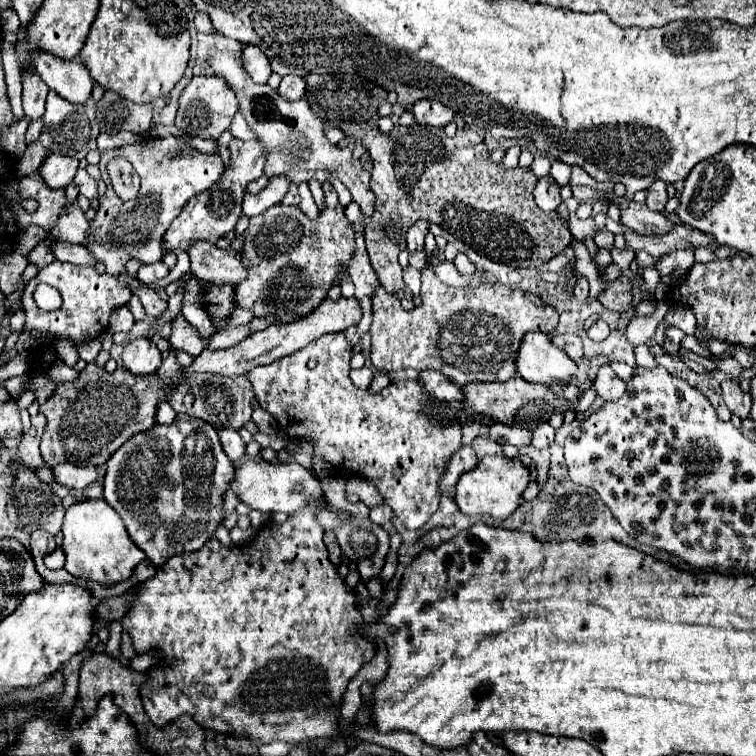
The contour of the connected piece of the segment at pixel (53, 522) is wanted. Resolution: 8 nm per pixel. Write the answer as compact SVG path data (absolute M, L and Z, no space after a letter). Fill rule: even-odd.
M12 463L10 465L10 473L14 477L12 481L12 505L8 505L8 519L18 527L18 529L24 529L26 533L32 533L36 529L44 529L48 531L50 535L58 535L60 533L60 527L62 527L62 517L64 517L64 505L62 505L62 499L54 495L52 487L44 481L38 479L36 471L32 467L26 467L22 463Z

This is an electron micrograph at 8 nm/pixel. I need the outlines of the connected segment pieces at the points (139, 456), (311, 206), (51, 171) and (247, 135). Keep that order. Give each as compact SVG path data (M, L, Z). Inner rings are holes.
M178 415L172 425L154 425L144 433L130 437L106 463L104 501L122 517L132 541L146 553L154 565L162 565L168 557L178 553L192 553L200 549L222 523L222 497L232 481L234 465L220 449L220 439L212 425Z
M300 183L298 187L300 187L300 197L302 197L302 203L300 203L302 213L304 213L306 217L310 217L312 221L316 221L316 219L318 219L318 207L316 207L316 203L314 203L314 197L312 197L310 189L308 189L308 183Z
M52 153L50 157L46 157L44 165L38 171L48 185L52 185L54 189L60 189L60 187L66 187L74 179L78 165L80 161L76 157Z
M238 109L238 113L234 115L234 121L232 121L232 125L230 125L230 131L234 133L234 137L238 137L238 139L254 139L256 135L254 135L254 131L248 127L248 123L244 121L244 117L242 117L242 113L240 113L240 109Z

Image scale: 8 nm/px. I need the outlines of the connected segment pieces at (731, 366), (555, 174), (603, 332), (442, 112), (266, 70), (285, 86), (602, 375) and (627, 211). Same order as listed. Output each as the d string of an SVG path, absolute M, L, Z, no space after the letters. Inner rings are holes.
M720 359L720 361L716 361L716 365L718 365L720 371L728 373L728 375L734 377L734 379L738 379L740 373L742 373L742 369L744 369L736 359Z
M554 161L554 163L552 163L550 177L552 177L560 187L564 187L564 185L570 183L570 173L572 173L572 167L570 167L570 165L566 165L566 163L562 163L562 161Z
M598 319L598 321L590 327L590 331L588 331L590 339L594 339L594 341L604 341L604 339L608 337L608 333L610 333L610 329L608 329L608 325L606 325L602 319Z
M428 99L418 101L414 105L412 113L416 115L416 123L430 125L430 127L446 127L454 119L454 115L456 115L444 103L440 103L440 101L428 101Z
M242 45L242 61L244 61L244 69L248 71L248 75L256 81L256 83L266 83L272 67L268 57L260 51L260 47L256 45Z
M284 77L280 87L278 87L278 93L288 101L300 99L304 95L304 79L300 79L300 77Z
M608 365L600 367L598 377L594 381L594 387L604 401L618 401L626 391L626 383Z
M606 191L604 199L608 203L616 203L620 207L620 219L626 227L642 235L664 235L672 231L672 221L666 215L650 211L644 203L626 201L626 197L618 197L614 191Z

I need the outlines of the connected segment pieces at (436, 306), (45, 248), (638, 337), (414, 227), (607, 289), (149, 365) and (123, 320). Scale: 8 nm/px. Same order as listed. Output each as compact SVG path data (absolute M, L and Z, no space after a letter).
M426 259L422 271L422 289L420 289L422 303L412 311L402 309L400 299L386 293L384 287L376 289L372 299L374 321L370 327L372 335L372 351L370 361L374 369L382 373L398 371L398 369L416 369L426 371L434 369L456 381L458 385L468 385L476 381L508 381L516 373L516 349L520 347L520 337L528 331L542 331L550 335L558 325L558 313L552 305L542 303L538 295L528 295L518 287L506 287L502 283L496 285L482 285L478 289L458 289L444 285L432 271L430 259Z
M48 237L48 239L40 241L40 245L36 245L36 247L32 249L32 253L28 255L28 261L34 263L34 265L38 265L38 269L54 263L56 257L54 257L54 253L52 253L52 249L50 249L54 241L56 241L54 237Z
M660 301L660 303L654 303L654 311L652 315L636 315L628 329L626 329L626 339L632 343L632 345L642 345L650 343L658 325L662 323L664 315L668 313L668 303Z
M420 219L420 221L416 221L416 223L412 223L408 227L408 231L406 231L406 243L408 243L410 251L416 251L416 249L424 247L424 237L428 233L428 227L430 227L430 223L424 221L424 219Z
M626 275L618 277L616 281L608 281L604 283L604 291L598 295L598 301L610 309L610 311L624 311L630 301L632 301L632 293L630 293L630 279Z
M132 339L122 353L124 367L136 375L152 375L162 363L162 355L152 339Z
M122 305L122 307L118 307L118 309L114 309L110 313L108 327L110 327L112 333L120 333L120 331L128 333L132 329L132 325L134 325L134 317L132 317L132 313L130 313L130 309L126 305Z

